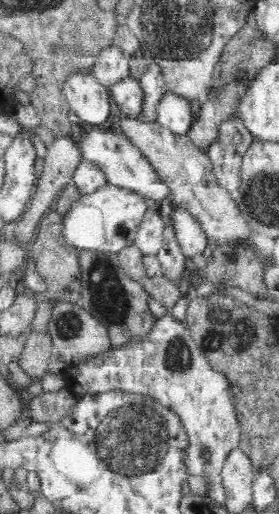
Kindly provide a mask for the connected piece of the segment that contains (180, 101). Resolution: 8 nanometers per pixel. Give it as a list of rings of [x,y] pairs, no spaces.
[[[172,91],[166,92],[157,107],[157,122],[168,128],[174,135],[187,135],[193,126],[190,101]]]

